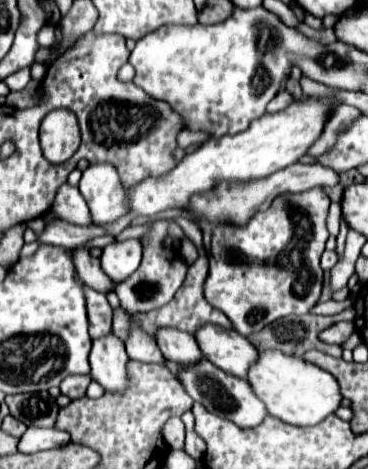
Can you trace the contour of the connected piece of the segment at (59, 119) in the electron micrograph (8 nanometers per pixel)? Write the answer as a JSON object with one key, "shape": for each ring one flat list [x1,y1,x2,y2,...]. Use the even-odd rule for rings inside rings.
{"shape":[[53,110,41,126,41,148,43,156,53,164,69,160,79,148,79,126,75,116,67,114,67,110]]}

